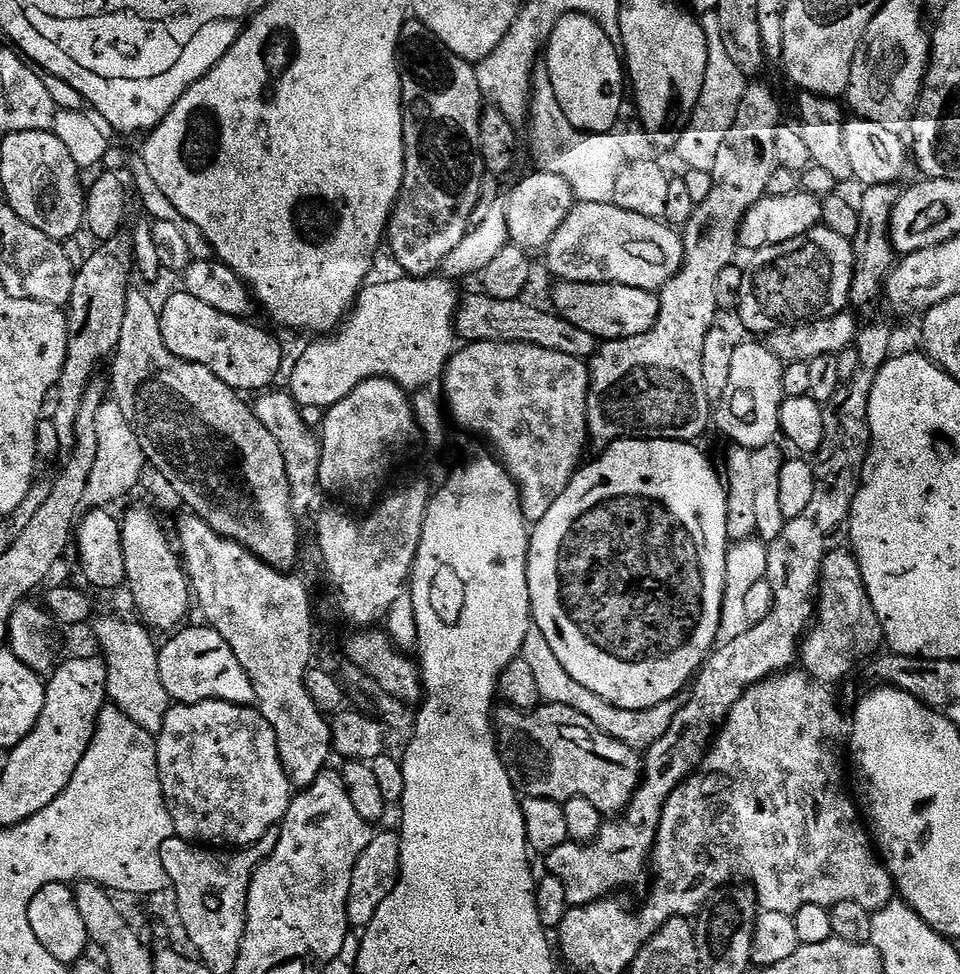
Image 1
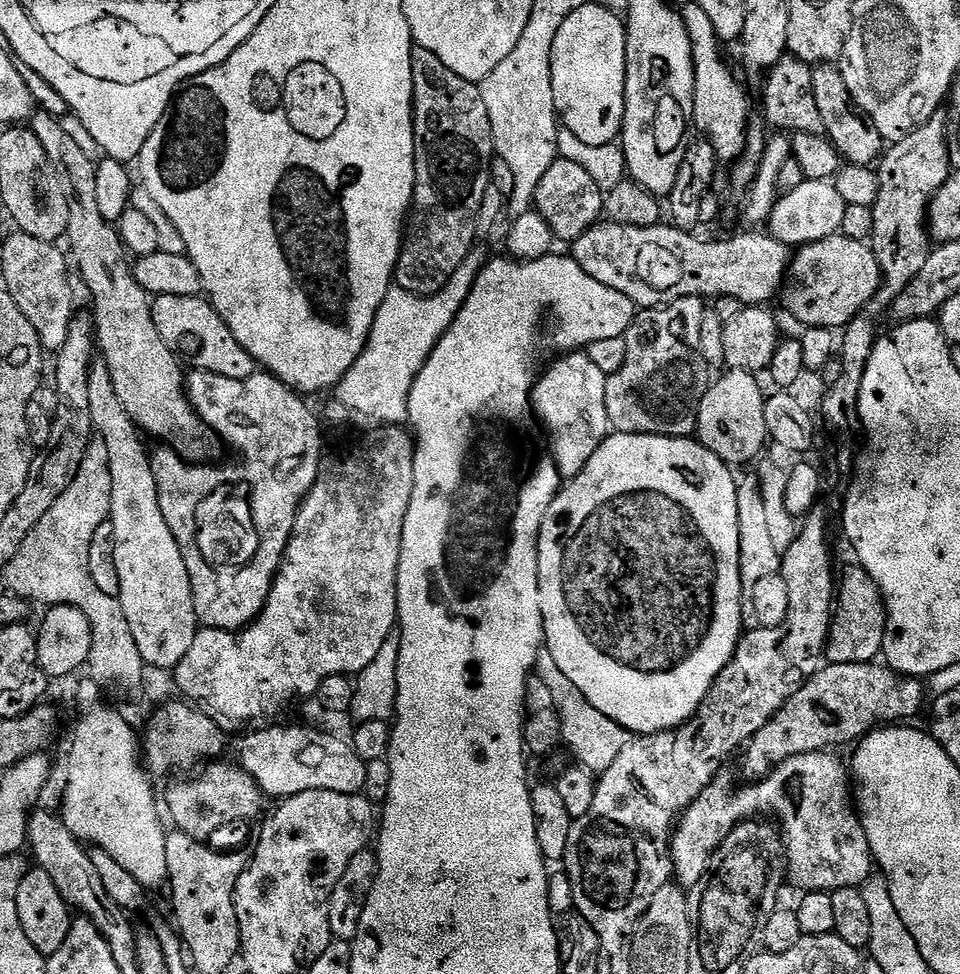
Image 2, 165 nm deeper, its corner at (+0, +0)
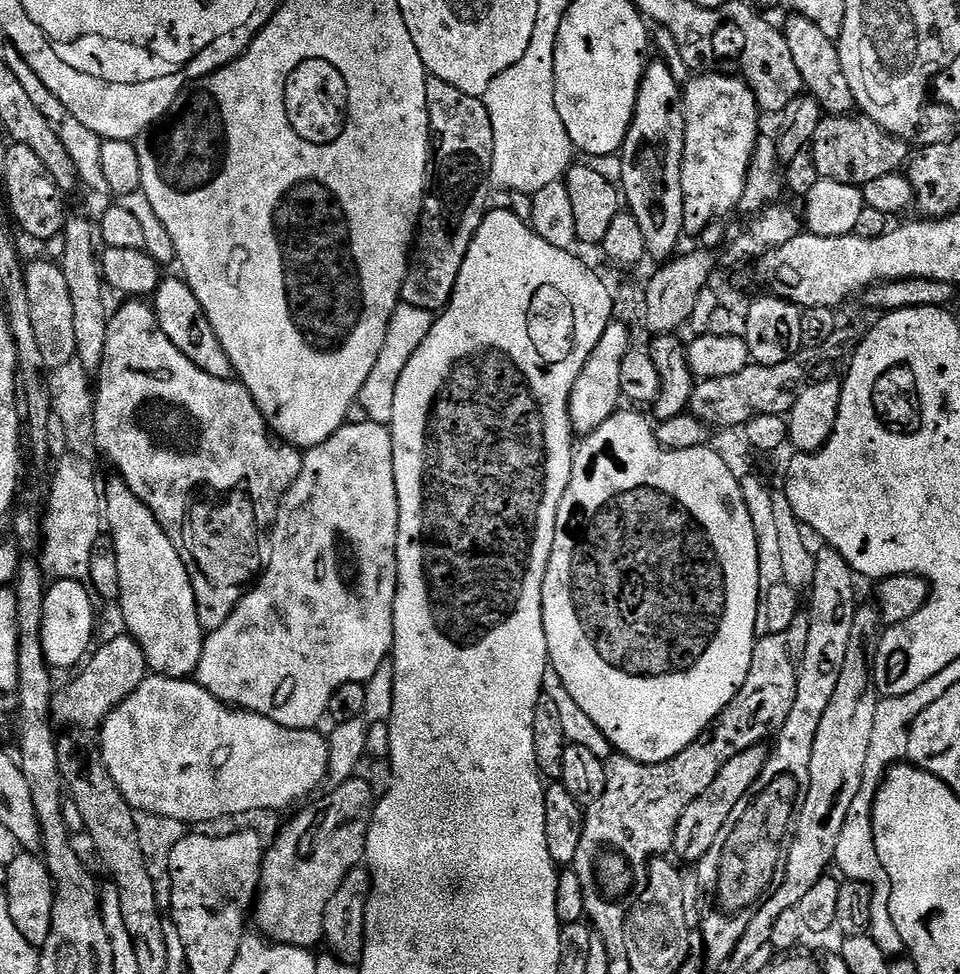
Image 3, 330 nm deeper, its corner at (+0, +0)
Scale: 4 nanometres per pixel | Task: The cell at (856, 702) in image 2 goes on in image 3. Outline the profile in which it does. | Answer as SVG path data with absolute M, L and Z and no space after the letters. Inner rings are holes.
M755 744L750 750L742 750L742 754L730 758L730 762L726 762L726 766L718 770L718 778L714 778L714 782L710 782L710 786L706 786L706 790L702 790L702 794L698 794L698 798L694 798L690 806L686 806L682 818L678 818L672 843L672 852L675 855L680 855L684 860L698 862L707 854L710 846L714 846L714 838L718 838L722 826L726 826L730 810L734 810L738 802L742 802L742 798L748 793L758 774L762 774L768 761L768 754L769 749L764 744Z

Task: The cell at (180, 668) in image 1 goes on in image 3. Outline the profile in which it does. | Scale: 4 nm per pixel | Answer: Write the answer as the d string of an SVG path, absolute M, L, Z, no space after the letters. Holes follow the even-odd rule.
M346 422L326 442L307 449L303 453L304 465L290 490L278 501L276 529L272 532L272 549L266 552L266 567L262 575L249 587L238 606L220 627L207 633L204 638L202 658L194 673L195 683L200 684L216 700L245 712L270 718L287 728L315 729L320 719L328 716L330 698L338 686L368 683L368 679L392 655L394 642L394 602L398 586L398 490L394 482L394 446L392 433L383 424L352 424Z

